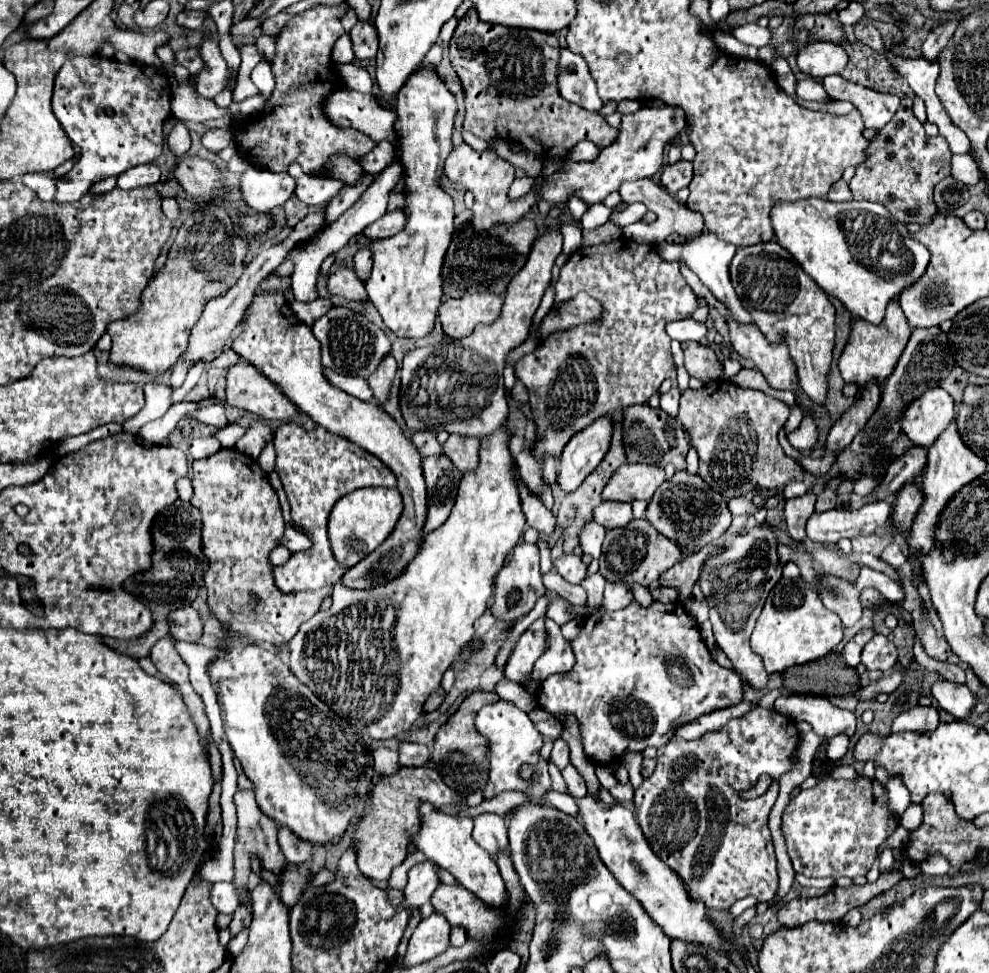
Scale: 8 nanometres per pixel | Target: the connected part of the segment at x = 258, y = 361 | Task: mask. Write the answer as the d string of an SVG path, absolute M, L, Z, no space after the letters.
M257 290L253 302L245 310L241 324L243 324L243 334L239 334L233 340L231 350L235 350L243 360L261 370L273 384L277 384L277 388L281 388L281 392L317 426L323 426L333 434L349 438L363 450L377 456L399 478L399 492L405 504L401 520L397 522L391 536L375 552L365 556L361 562L357 562L343 574L341 584L363 590L395 580L399 572L405 570L405 564L409 564L409 560L417 556L417 548L421 548L423 540L427 488L423 480L421 454L417 452L417 448L413 448L413 442L405 438L401 426L385 410L381 410L377 402L357 400L355 396L349 396L347 392L333 388L333 384L325 380L319 342L315 340L311 328L305 322L299 322L289 304L285 306L285 298L281 292Z

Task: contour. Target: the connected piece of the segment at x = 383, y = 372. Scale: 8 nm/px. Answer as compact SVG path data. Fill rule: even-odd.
M387 356L387 358L383 358L383 362L379 364L379 368L369 376L367 382L369 382L369 386L371 386L373 394L375 394L375 400L377 400L379 404L383 404L383 402L389 400L395 372L397 372L397 362L393 360L393 356Z

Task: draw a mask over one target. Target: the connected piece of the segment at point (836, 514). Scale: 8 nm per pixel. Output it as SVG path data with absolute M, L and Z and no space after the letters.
M887 500L867 504L859 510L827 510L813 514L807 522L807 536L817 544L837 544L841 538L855 538L859 534L873 534L891 518L891 504Z

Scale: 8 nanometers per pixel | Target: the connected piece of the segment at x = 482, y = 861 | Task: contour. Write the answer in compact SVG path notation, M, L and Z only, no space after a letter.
M421 804L421 830L413 838L413 846L421 850L429 860L433 860L437 866L451 872L461 886L465 886L469 892L473 892L481 902L493 908L501 908L509 894L505 890L505 884L501 880L499 868L493 862L493 858L483 850L477 848L477 844L471 838L473 820L471 818L459 818L459 816L447 816L439 810L435 810L431 804Z

